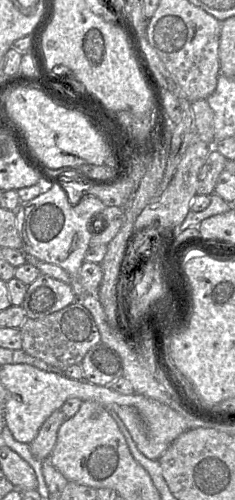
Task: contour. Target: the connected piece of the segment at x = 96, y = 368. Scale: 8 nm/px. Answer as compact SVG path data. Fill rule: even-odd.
M102 342L90 348L81 362L81 367L83 380L100 386L107 386L123 376L119 355Z

